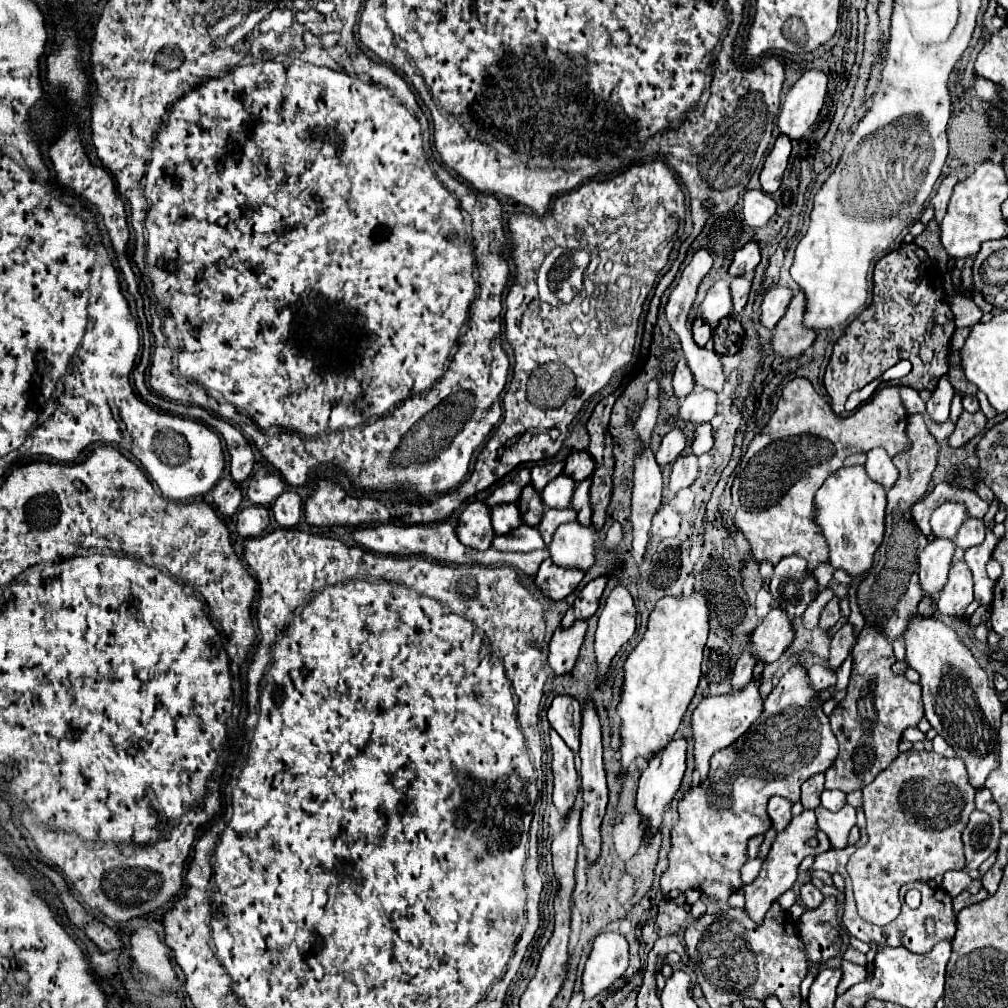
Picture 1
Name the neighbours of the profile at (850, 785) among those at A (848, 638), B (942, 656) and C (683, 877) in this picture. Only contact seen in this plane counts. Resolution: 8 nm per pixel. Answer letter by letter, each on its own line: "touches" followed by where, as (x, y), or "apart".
A: touches (854, 644)
B: touches (921, 699)
C: touches (837, 742)

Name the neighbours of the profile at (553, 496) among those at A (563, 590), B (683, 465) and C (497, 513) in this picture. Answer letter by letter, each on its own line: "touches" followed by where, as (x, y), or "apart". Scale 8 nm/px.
A: apart
B: apart
C: apart

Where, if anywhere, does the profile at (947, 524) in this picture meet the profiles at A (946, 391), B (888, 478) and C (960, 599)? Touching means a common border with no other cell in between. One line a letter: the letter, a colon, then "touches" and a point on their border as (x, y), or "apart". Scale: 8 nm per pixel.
A: apart
B: apart
C: apart

